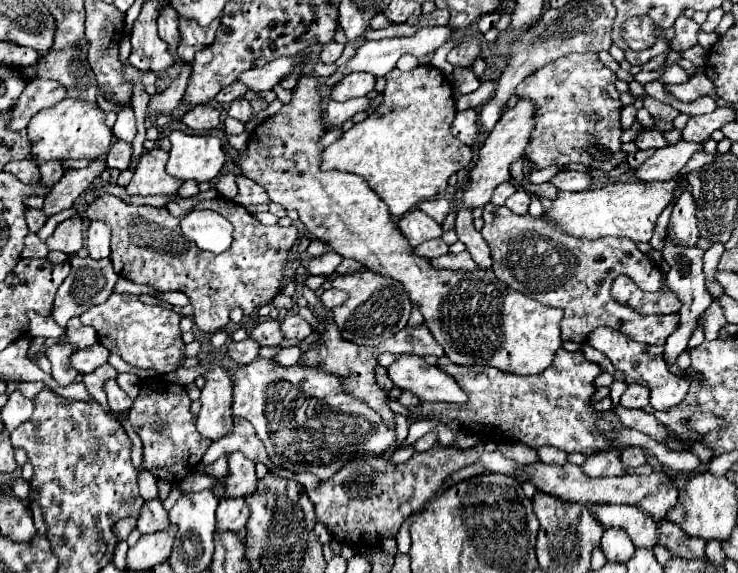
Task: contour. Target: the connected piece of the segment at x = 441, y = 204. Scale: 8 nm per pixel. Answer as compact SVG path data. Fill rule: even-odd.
M434 198L434 200L424 200L418 204L418 208L428 214L430 218L434 218L438 224L444 222L444 218L448 216L448 212L452 210L452 202L448 202L446 198Z

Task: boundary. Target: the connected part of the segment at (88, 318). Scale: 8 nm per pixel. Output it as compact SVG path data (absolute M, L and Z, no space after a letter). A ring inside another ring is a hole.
M112 294L104 304L80 314L80 320L98 332L100 344L136 368L152 368L164 374L176 370L180 358L184 358L184 342L178 326L180 314L164 306L144 304L136 294Z

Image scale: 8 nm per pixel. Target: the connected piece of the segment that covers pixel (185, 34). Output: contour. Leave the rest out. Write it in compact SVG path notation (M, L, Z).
M180 18L180 44L176 48L178 58L186 64L194 62L194 54L206 48L206 28L200 28L196 22Z

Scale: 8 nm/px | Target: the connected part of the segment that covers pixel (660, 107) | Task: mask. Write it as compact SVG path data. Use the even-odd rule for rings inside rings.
M644 98L644 108L652 114L654 118L654 128L660 130L660 132L668 132L668 130L674 130L674 124L672 120L680 114L676 108L656 100L656 98Z

